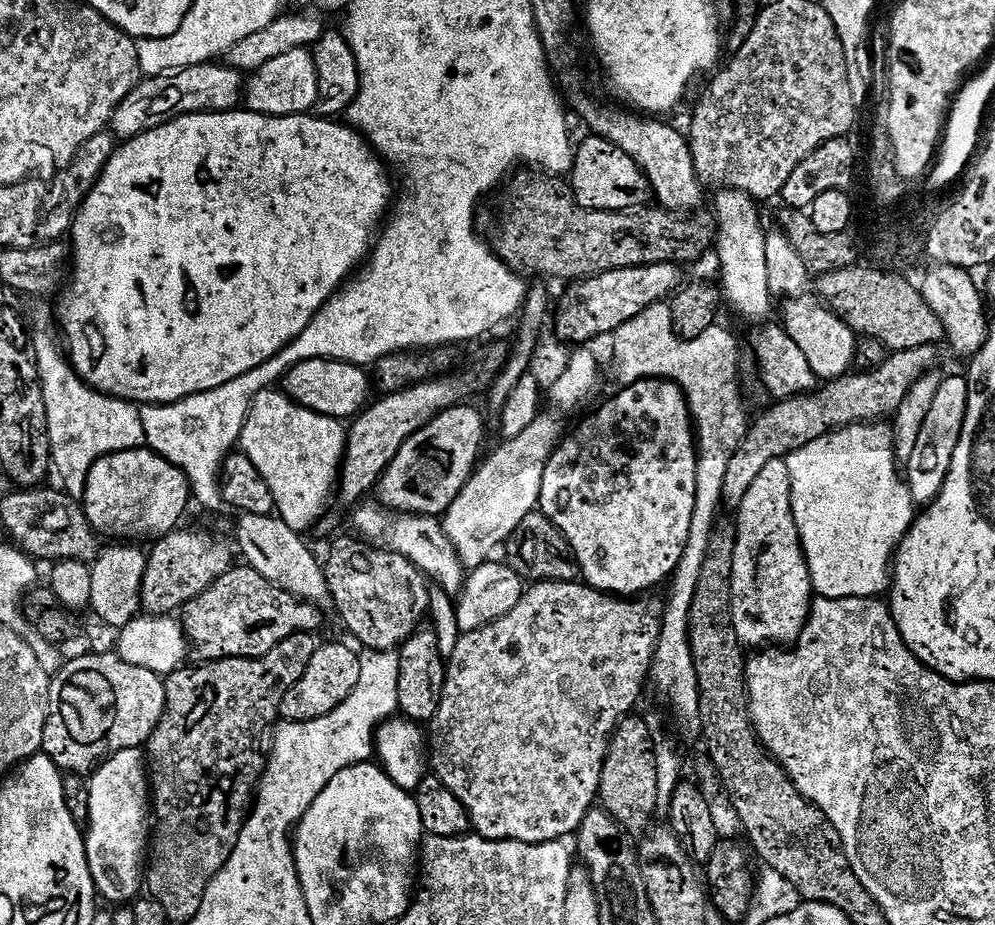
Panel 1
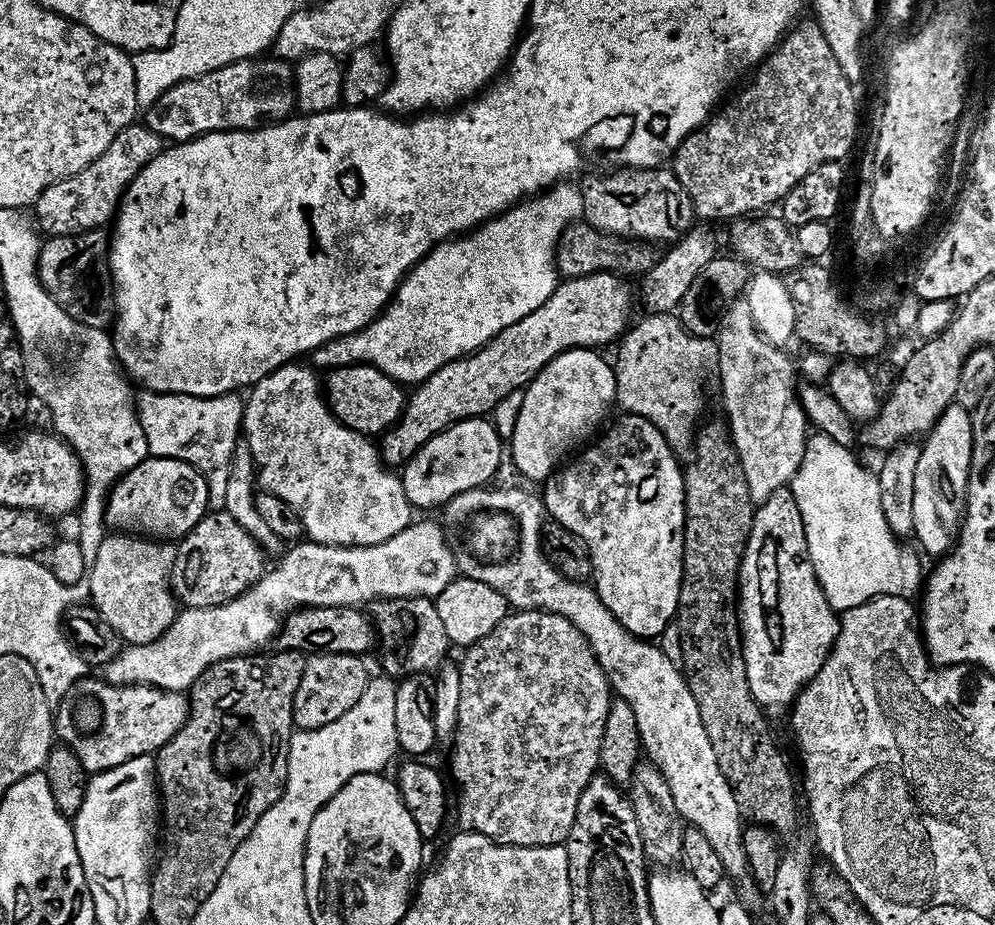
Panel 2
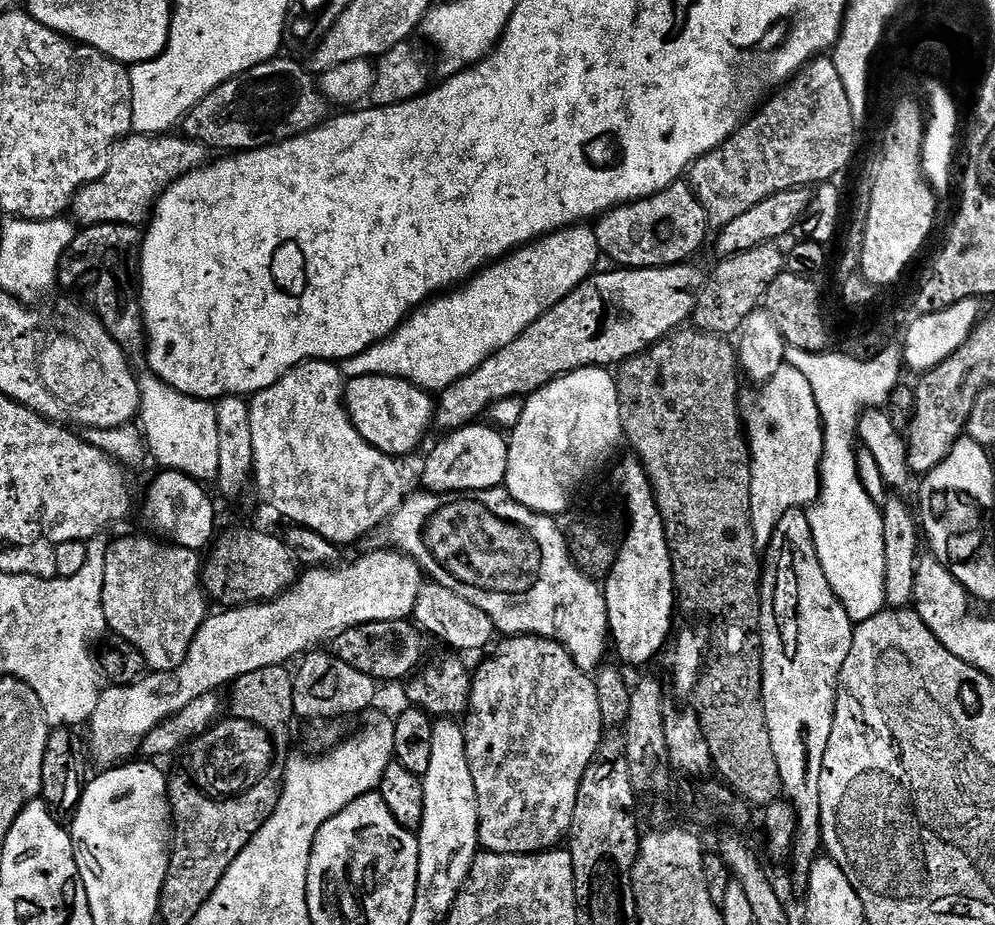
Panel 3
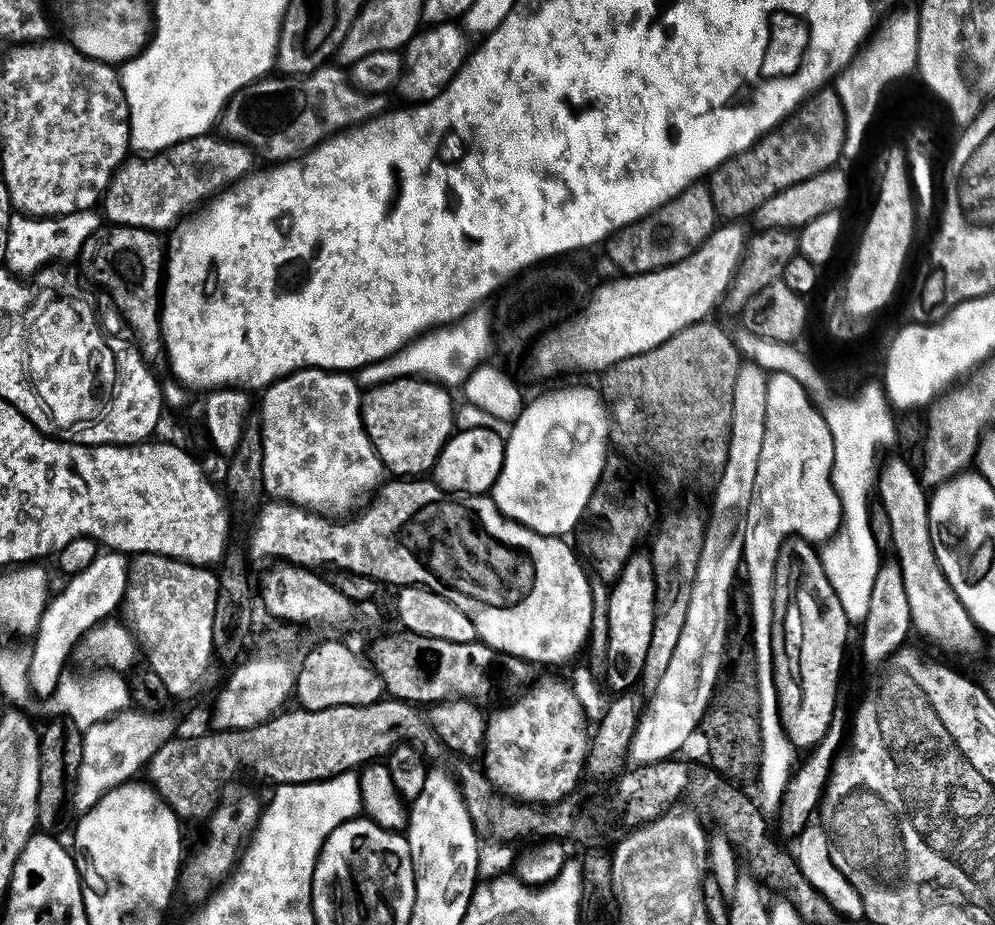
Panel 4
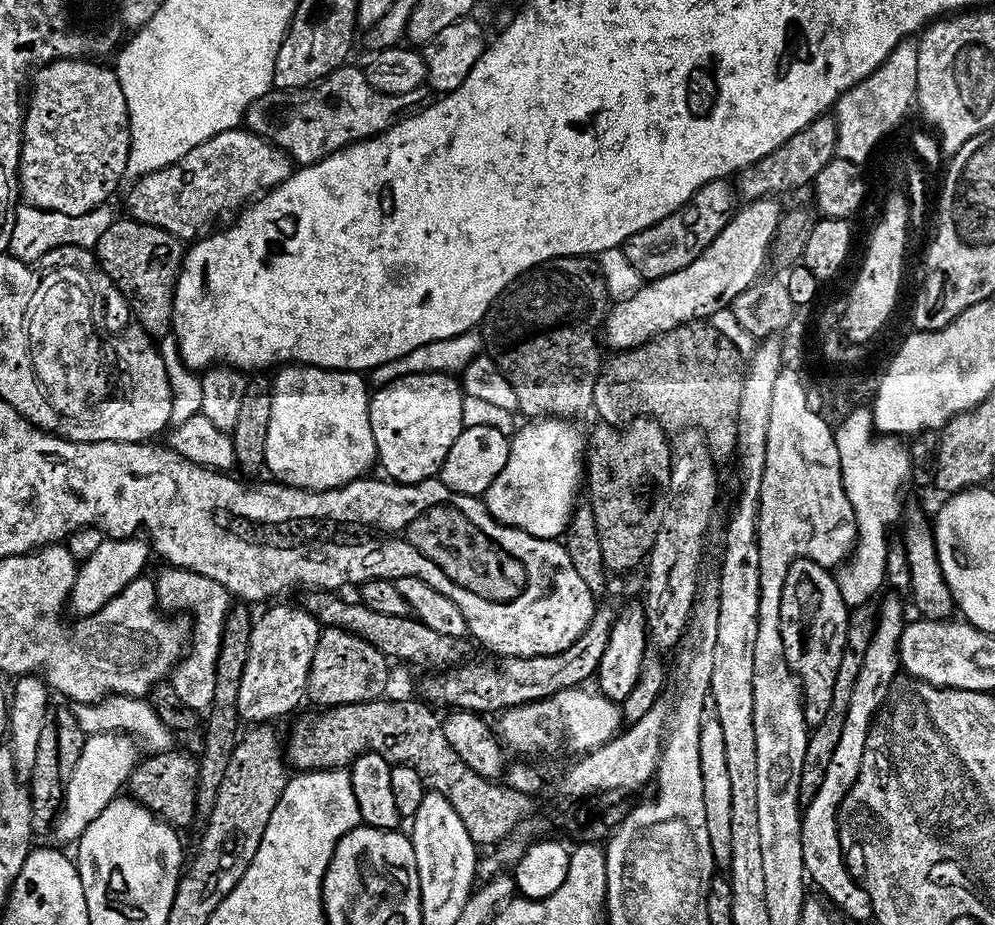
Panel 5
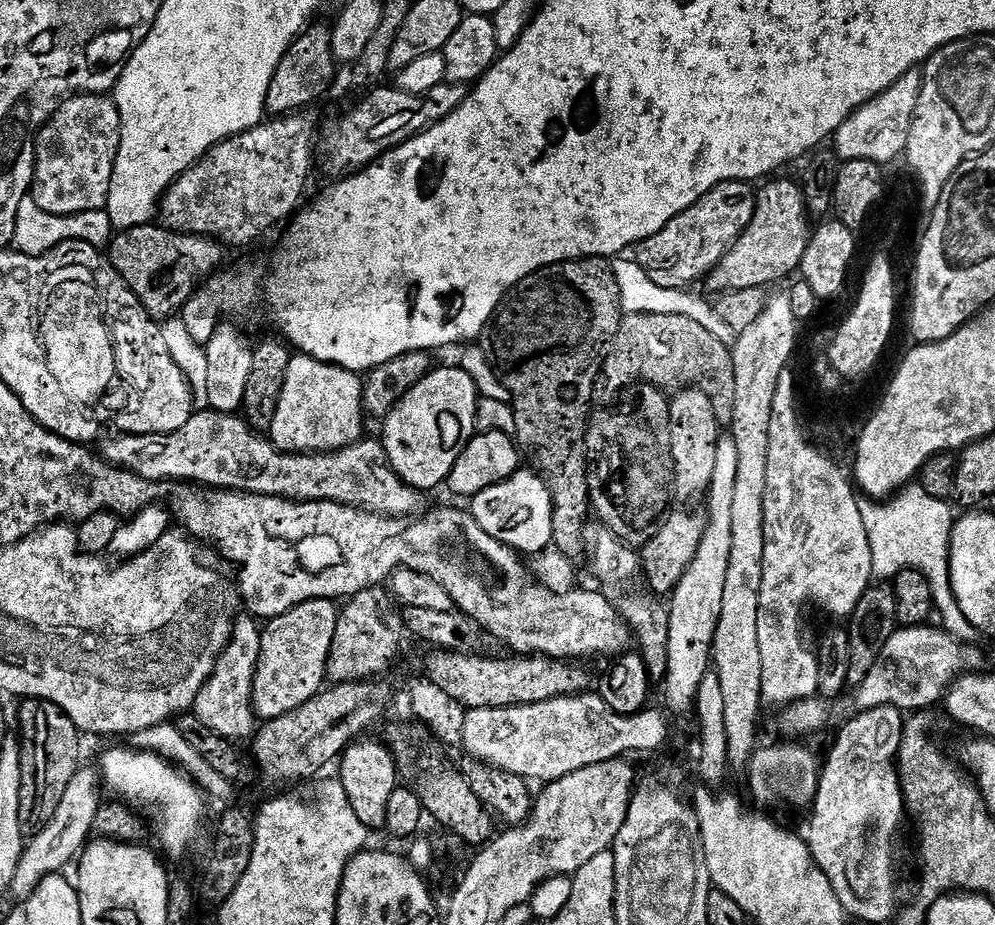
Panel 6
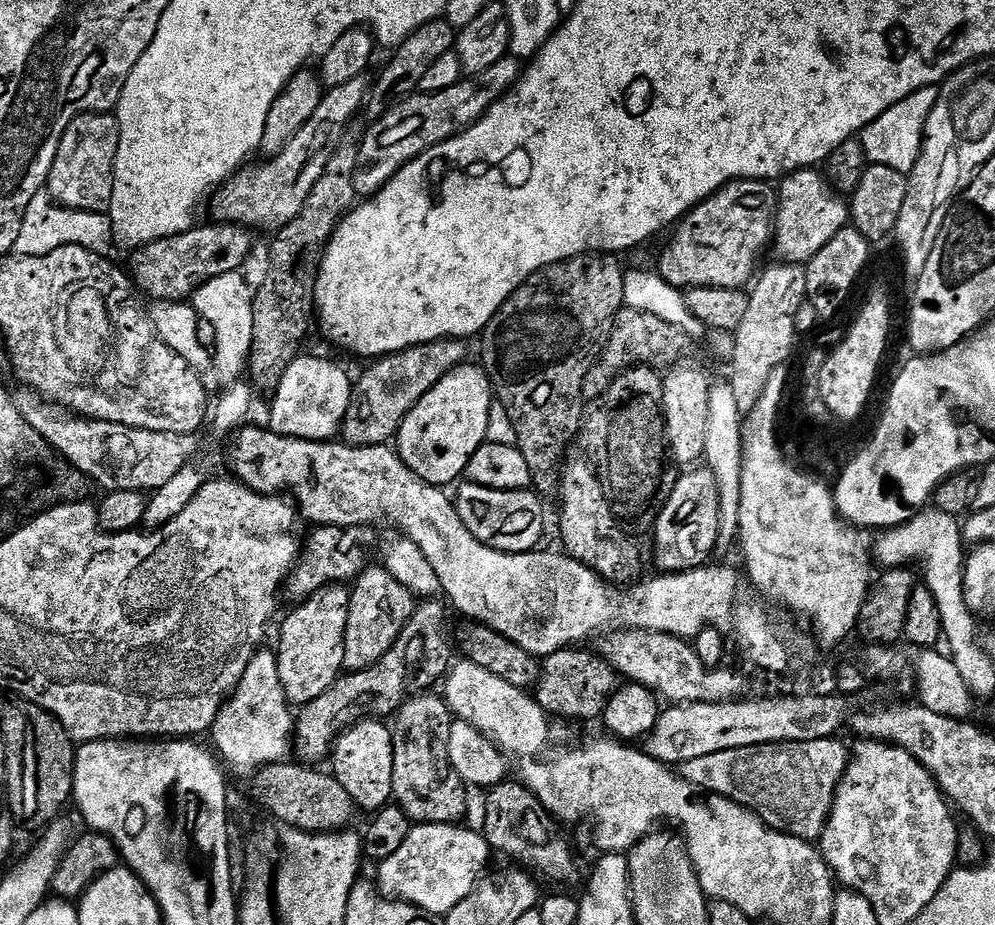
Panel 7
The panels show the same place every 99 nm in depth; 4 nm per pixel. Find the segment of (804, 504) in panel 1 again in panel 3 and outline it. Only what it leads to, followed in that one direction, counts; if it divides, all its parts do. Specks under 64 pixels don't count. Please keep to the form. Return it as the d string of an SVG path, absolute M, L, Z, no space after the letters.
M831 427L824 430L824 457L820 460L820 496L807 513L816 543L816 553L828 584L842 602L853 622L869 620L885 611L886 542L881 509L870 502L862 490L858 470L852 472L856 448L848 436L834 436Z

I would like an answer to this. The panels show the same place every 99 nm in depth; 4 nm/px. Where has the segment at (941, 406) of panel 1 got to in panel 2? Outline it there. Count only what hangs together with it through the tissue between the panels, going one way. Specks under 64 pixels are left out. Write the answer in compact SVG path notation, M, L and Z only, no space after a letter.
M953 402L942 413L920 449L918 475L914 478L914 536L935 558L943 558L955 549L968 511L972 451L976 448L976 428L972 418L968 410Z

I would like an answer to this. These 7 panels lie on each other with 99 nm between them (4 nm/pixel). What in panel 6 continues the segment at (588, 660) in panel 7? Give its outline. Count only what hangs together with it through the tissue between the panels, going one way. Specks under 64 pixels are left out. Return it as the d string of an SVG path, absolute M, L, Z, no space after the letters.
M429 651L424 660L426 679L444 690L452 699L469 708L517 708L520 704L537 704L559 696L579 696L587 693L588 672L579 668L579 663L567 660L551 660L549 656L531 655L527 658L512 658L516 660L495 660L492 654L483 656L467 656L457 652Z

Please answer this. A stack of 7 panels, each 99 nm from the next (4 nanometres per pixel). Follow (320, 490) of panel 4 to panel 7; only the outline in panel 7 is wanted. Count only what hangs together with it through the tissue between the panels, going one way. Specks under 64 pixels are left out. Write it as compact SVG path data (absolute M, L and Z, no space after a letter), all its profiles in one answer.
M300 354L293 361L272 400L271 431L280 436L293 436L299 440L326 440L341 435L347 407L350 406L353 377L348 377L336 364L320 356Z

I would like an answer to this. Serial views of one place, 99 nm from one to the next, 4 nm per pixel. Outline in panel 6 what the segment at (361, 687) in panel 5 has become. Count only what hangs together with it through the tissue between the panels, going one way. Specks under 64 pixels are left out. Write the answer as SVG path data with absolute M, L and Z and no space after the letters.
M371 587L362 590L349 599L339 609L336 617L336 629L334 630L334 642L330 646L330 658L328 659L327 679L332 684L358 684L362 680L376 680L396 660L400 652L400 643L406 637L406 629L401 609L387 587Z

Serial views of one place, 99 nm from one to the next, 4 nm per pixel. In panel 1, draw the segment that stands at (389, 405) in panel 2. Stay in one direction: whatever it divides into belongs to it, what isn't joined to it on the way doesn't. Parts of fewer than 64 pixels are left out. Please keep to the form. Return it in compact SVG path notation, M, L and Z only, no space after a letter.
M301 360L298 366L290 368L282 377L282 388L297 404L304 405L312 412L320 412L323 416L330 416L333 420L344 422L355 417L363 409L360 407L368 400L368 380L370 384L370 376L369 373L367 376L364 372L367 371L363 367L346 364L343 360Z

